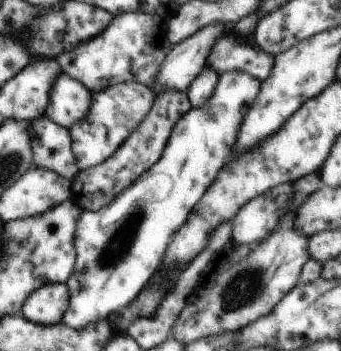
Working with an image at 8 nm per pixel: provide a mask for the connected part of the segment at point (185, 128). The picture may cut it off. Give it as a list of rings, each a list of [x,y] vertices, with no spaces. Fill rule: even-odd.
[[[225,72],[219,76],[216,86],[213,96],[200,109],[192,108],[177,121],[161,159],[107,206],[98,211],[82,212],[76,224],[74,238],[75,268],[66,282],[70,299],[62,318],[64,325],[83,328],[93,321],[108,320],[111,312],[121,310],[133,301],[156,274],[172,234],[182,227],[209,184],[217,178],[219,170],[231,158],[233,144],[237,142],[237,132],[259,94],[261,82],[248,72]]]

